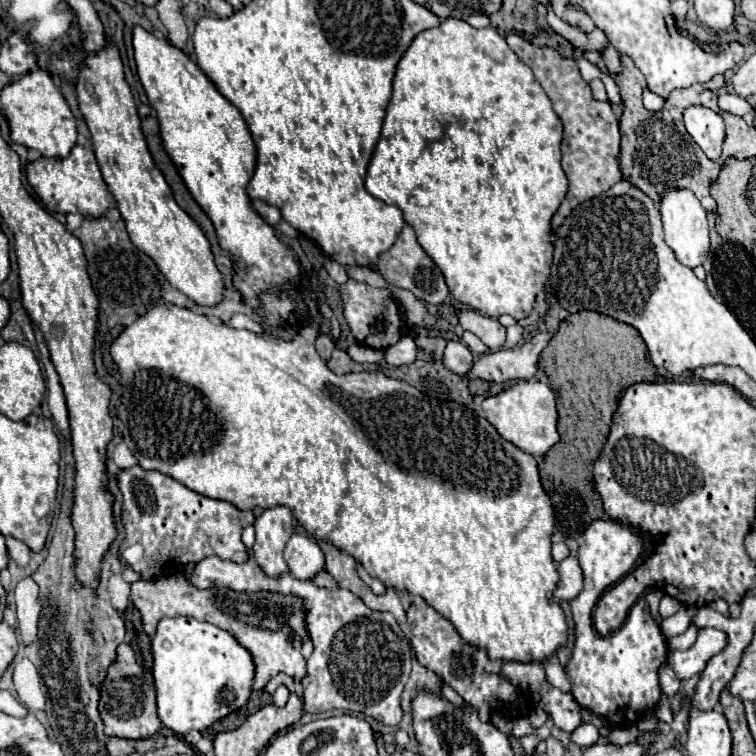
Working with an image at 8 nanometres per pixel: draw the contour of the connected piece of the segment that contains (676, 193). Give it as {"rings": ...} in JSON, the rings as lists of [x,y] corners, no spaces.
{"rings":[[[665,186],[659,200],[659,210],[663,218],[663,228],[665,228],[665,242],[675,252],[677,260],[689,268],[703,264],[709,252],[709,226],[707,226],[707,214],[701,208],[701,202],[697,200],[697,196],[689,190]]]}

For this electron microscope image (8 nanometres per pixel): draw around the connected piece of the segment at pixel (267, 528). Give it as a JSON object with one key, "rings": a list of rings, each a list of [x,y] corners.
{"rings":[[[285,506],[269,508],[255,520],[255,560],[269,578],[289,572],[283,550],[293,530],[293,514]]]}

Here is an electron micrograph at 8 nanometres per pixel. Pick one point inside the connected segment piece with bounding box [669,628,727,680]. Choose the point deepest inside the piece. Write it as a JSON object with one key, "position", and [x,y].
{"position":[710,641]}

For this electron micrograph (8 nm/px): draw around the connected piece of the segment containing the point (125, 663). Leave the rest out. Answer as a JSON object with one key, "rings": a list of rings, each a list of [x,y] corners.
{"rings":[[[121,644],[117,648],[117,662],[109,668],[103,688],[101,688],[99,712],[105,722],[107,736],[139,740],[139,738],[149,738],[163,728],[159,716],[157,716],[153,674],[137,660],[137,654],[129,644]]]}

